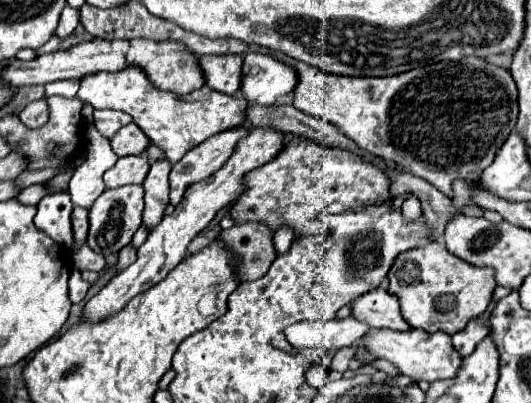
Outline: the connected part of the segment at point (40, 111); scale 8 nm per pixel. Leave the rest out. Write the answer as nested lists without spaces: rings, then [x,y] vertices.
[[[45,98],[29,102],[29,104],[19,112],[19,118],[21,118],[21,122],[23,122],[27,128],[41,128],[41,126],[45,124],[47,116],[49,116],[49,108],[47,108]]]

